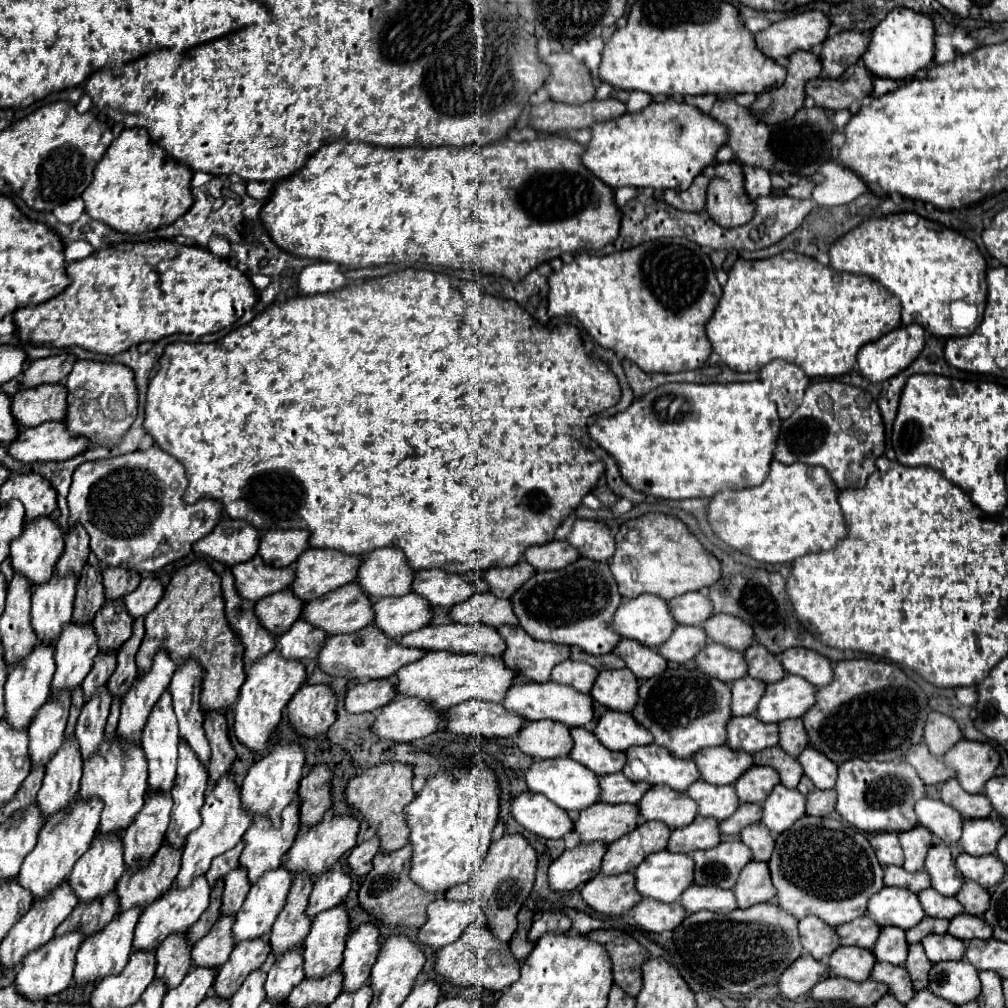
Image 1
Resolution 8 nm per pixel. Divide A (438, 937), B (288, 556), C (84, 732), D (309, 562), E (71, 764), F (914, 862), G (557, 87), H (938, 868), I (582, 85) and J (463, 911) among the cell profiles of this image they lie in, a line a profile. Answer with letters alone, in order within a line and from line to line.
A J
B
C
D
E
F
G I
H

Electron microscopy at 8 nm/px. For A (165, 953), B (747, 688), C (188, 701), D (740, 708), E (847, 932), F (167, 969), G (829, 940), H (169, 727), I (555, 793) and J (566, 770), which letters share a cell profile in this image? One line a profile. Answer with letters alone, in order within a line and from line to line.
A F
B D
C
E
G
H
I J

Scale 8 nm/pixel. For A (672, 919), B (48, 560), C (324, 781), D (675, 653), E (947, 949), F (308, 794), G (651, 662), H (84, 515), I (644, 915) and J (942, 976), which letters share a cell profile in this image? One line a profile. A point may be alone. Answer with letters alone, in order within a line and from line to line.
A I
B
C F
D
E
G
H
J

